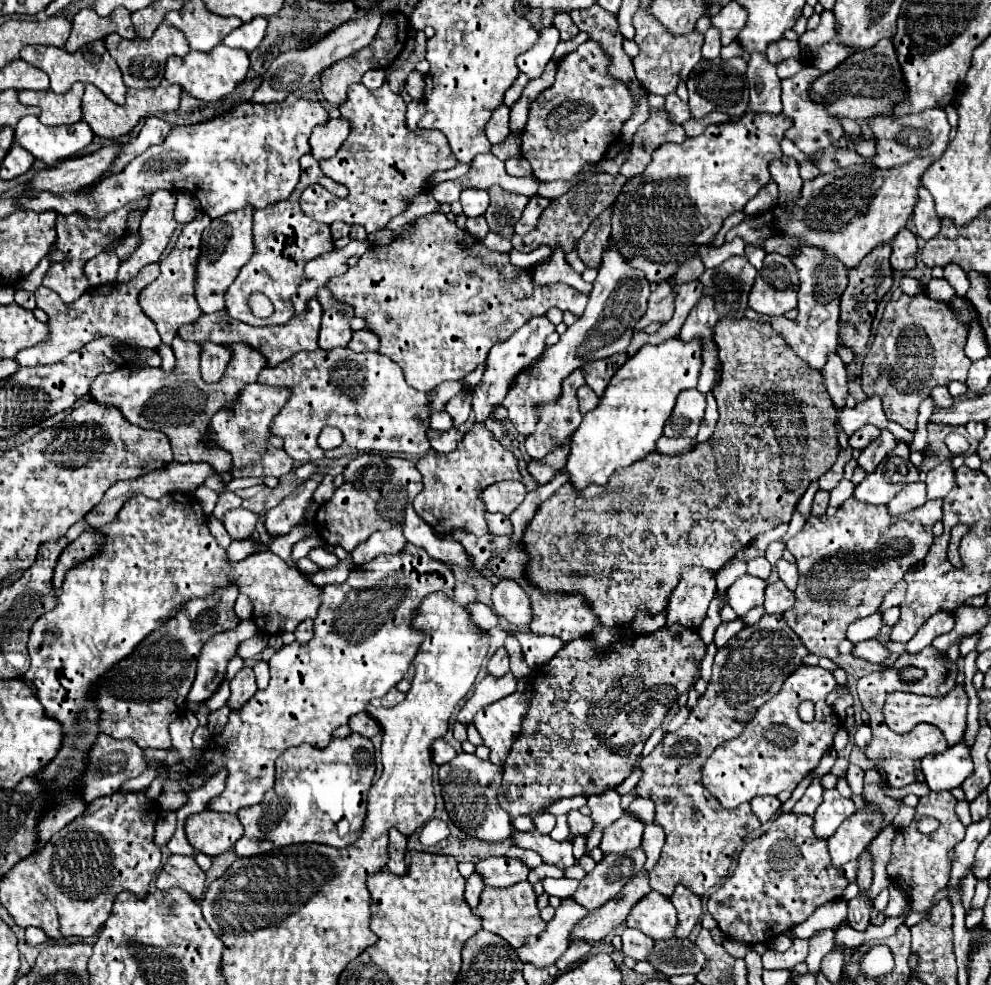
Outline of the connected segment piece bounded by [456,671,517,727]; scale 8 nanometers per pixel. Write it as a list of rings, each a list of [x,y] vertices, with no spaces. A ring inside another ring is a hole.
[[[509,671],[501,679],[493,679],[487,675],[483,681],[479,681],[473,689],[473,695],[467,699],[467,702],[457,714],[456,720],[463,723],[466,727],[471,723],[477,711],[485,706],[503,699],[505,695],[511,695],[515,691],[517,679],[513,679],[513,673]]]

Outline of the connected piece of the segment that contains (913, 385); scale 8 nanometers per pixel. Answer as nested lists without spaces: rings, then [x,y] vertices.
[[[921,283],[917,295],[901,295],[897,301],[889,301],[883,313],[883,319],[879,321],[875,341],[869,347],[869,353],[863,359],[863,391],[865,395],[879,395],[883,399],[883,411],[889,421],[895,421],[909,431],[915,431],[917,415],[919,415],[919,405],[931,395],[931,389],[937,385],[949,385],[951,381],[961,381],[965,383],[971,359],[963,353],[967,339],[967,329],[965,325],[957,319],[953,307],[949,303],[933,301],[925,293],[925,285]]]

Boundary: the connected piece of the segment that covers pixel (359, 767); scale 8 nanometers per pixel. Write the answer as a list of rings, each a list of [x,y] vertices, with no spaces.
[[[357,733],[345,739],[333,739],[329,747],[315,749],[311,745],[297,745],[279,755],[275,787],[265,793],[263,801],[237,811],[239,821],[245,827],[243,837],[233,845],[237,857],[255,857],[281,849],[293,843],[325,843],[331,847],[347,847],[361,837],[361,827],[367,815],[367,793],[375,775],[375,753],[373,743]]]

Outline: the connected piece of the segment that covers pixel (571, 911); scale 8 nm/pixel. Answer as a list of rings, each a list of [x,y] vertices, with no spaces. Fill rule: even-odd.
[[[563,899],[553,921],[547,923],[547,929],[539,937],[531,937],[525,947],[517,949],[519,957],[537,967],[553,965],[569,947],[569,935],[575,923],[579,923],[587,913],[589,911],[575,899]]]

